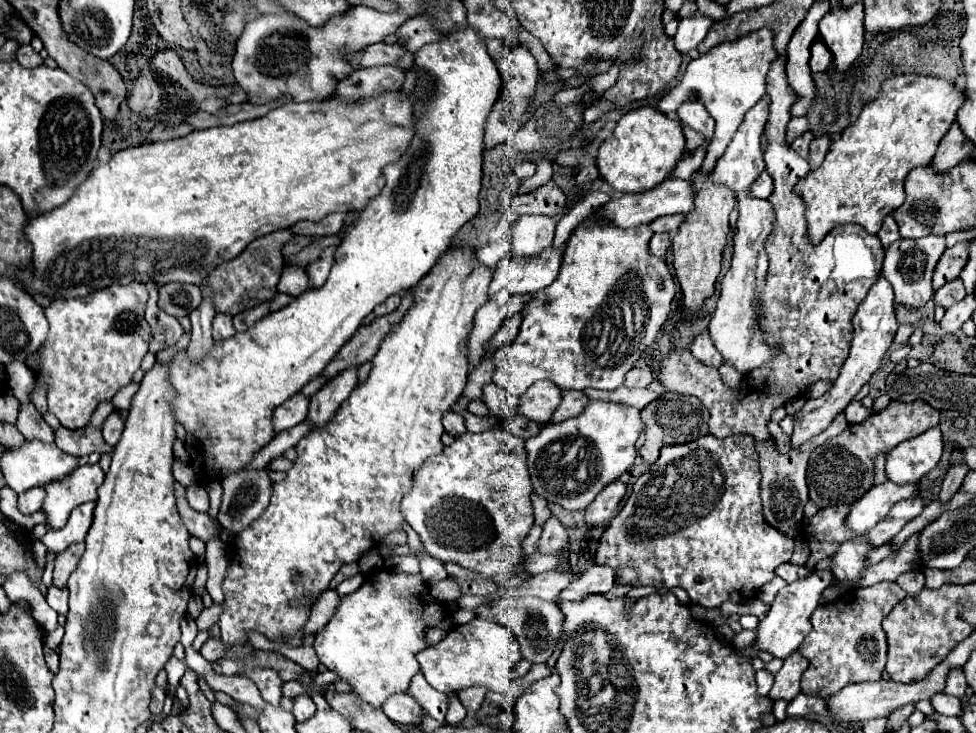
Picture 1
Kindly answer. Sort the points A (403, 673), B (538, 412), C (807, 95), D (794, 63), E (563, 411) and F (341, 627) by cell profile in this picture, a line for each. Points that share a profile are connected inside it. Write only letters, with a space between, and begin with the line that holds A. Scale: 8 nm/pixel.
A F
B
C D
E

